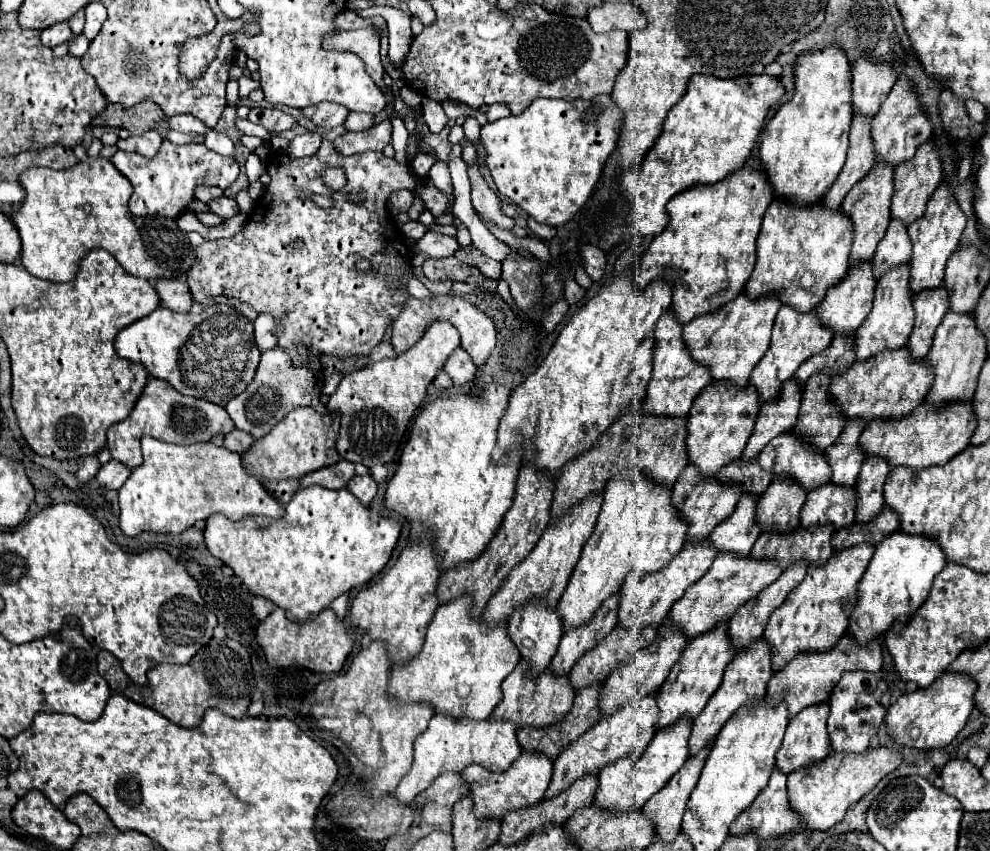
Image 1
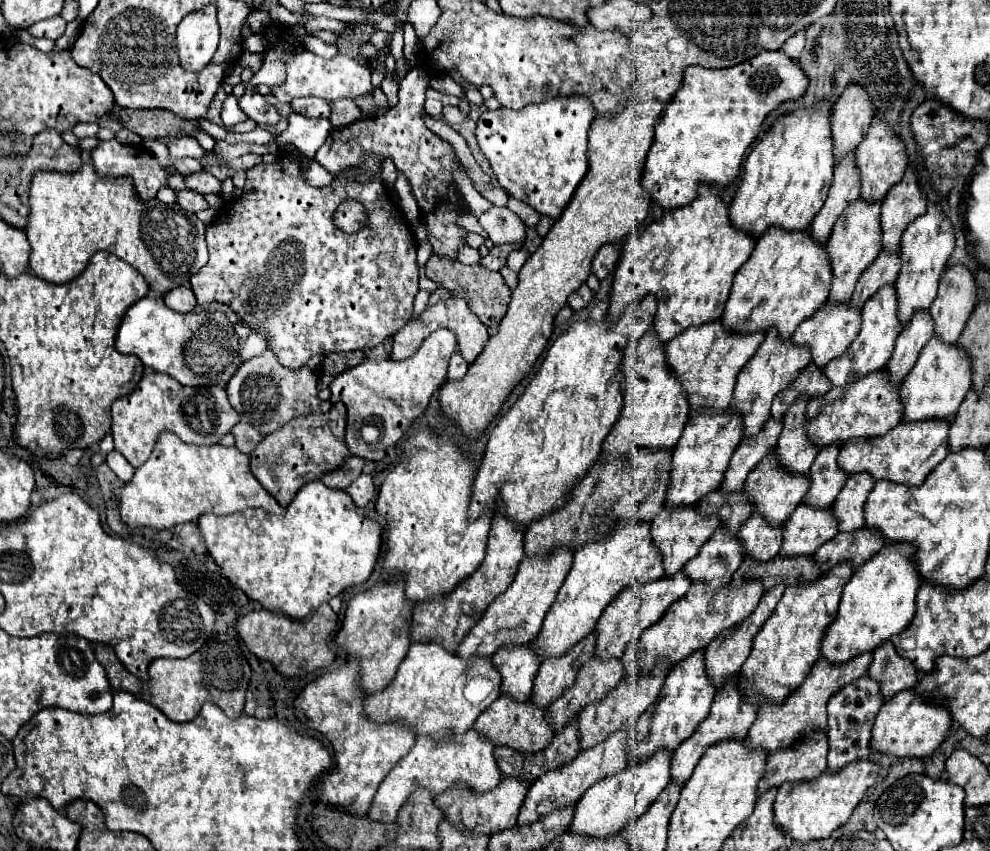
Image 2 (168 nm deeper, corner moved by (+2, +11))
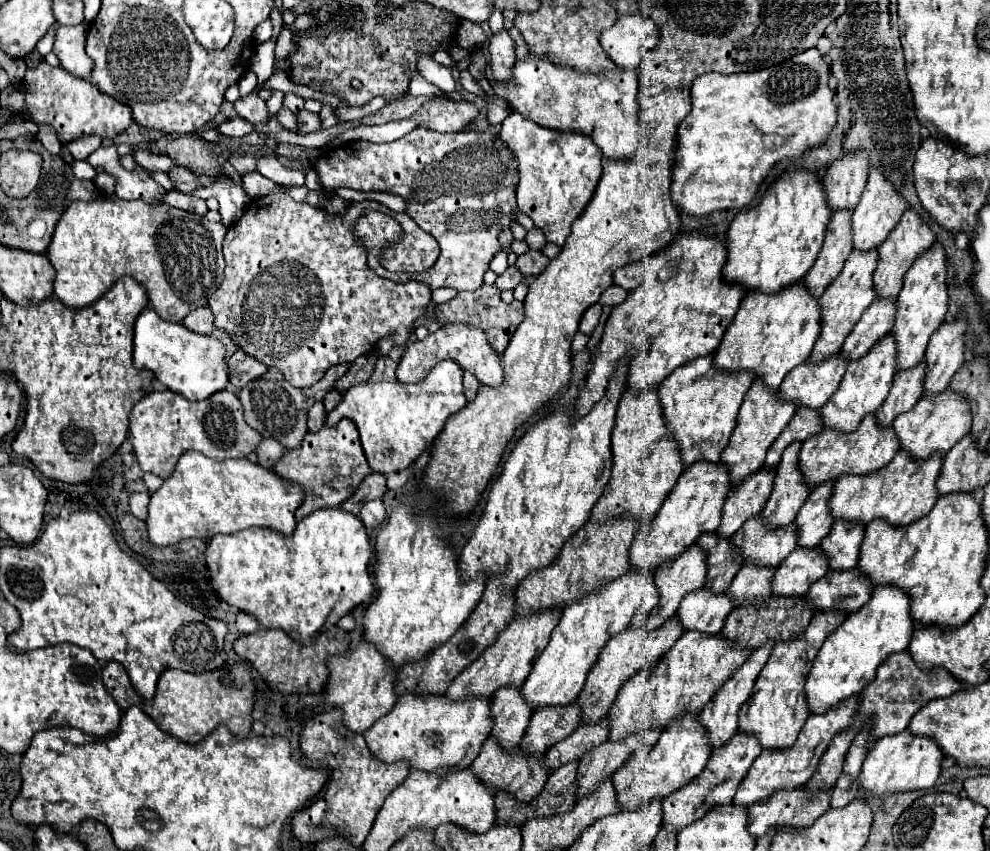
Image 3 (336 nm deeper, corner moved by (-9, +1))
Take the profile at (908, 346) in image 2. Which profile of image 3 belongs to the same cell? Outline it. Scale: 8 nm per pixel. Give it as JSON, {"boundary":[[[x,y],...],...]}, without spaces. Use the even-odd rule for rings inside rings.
{"boundary":[[[924,362],[918,364],[916,368],[902,370],[896,374],[886,402],[874,414],[878,426],[882,428],[890,426],[898,414],[908,412],[916,406],[916,402],[922,396],[922,376],[924,376],[922,372],[924,372]]]}

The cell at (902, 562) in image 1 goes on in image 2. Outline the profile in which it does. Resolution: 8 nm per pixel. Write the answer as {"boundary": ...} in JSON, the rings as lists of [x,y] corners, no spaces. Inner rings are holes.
{"boundary":[[[883,546],[871,560],[855,570],[845,584],[835,622],[823,636],[821,654],[831,662],[847,662],[849,658],[875,650],[881,642],[901,634],[915,616],[915,596],[921,586],[915,566],[911,566],[911,546]]]}

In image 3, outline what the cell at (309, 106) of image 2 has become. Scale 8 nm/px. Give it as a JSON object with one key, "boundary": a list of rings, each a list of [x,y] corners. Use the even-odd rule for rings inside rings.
{"boundary":[[[300,110],[296,114],[296,120],[298,120],[298,134],[308,134],[308,132],[316,132],[320,130],[320,116],[318,114],[312,114],[308,110]]]}

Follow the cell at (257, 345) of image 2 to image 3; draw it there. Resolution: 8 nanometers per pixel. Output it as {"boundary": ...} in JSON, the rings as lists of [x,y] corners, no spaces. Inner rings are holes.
{"boundary":[[[236,350],[230,358],[228,358],[228,372],[230,372],[230,388],[244,388],[250,380],[256,380],[258,376],[262,376],[268,368],[258,362],[256,358],[244,354],[242,350]]]}

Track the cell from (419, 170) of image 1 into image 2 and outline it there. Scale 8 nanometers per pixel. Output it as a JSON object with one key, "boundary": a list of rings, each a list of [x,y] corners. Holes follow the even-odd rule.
{"boundary":[[[413,68],[399,83],[399,100],[395,108],[385,112],[385,116],[357,120],[351,126],[333,130],[325,140],[325,144],[317,150],[315,160],[331,174],[335,174],[349,166],[359,166],[369,152],[377,152],[383,158],[387,156],[393,158],[395,166],[401,172],[405,172],[405,176],[409,178],[409,184],[413,188],[415,200],[421,210],[421,220],[429,228],[429,242],[433,246],[433,254],[455,258],[457,248],[465,244],[463,240],[465,230],[461,230],[455,224],[455,216],[463,210],[459,192],[451,180],[455,152],[449,142],[433,134],[423,122],[427,88],[429,88],[429,74],[423,68]]]}

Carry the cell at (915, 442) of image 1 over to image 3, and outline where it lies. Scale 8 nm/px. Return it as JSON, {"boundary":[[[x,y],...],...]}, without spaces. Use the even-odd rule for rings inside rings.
{"boundary":[[[898,452],[890,464],[886,464],[878,472],[870,472],[864,476],[840,476],[834,482],[832,496],[828,500],[828,508],[834,520],[846,520],[856,524],[870,524],[872,520],[884,520],[890,526],[908,526],[914,520],[926,516],[936,500],[936,478],[940,472],[944,454],[930,456],[928,460],[914,460],[906,456],[906,452]]]}

